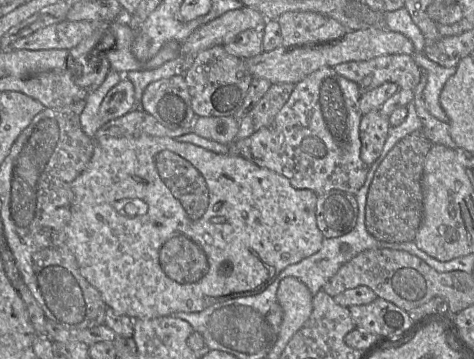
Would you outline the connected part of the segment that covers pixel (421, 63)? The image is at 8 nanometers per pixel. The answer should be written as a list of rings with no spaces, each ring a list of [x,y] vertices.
[[[414,52],[412,57],[421,71],[427,75],[427,83],[423,91],[427,110],[438,120],[448,122],[448,117],[440,105],[439,97],[446,81],[455,74],[456,67],[442,67],[429,60],[423,52]]]

